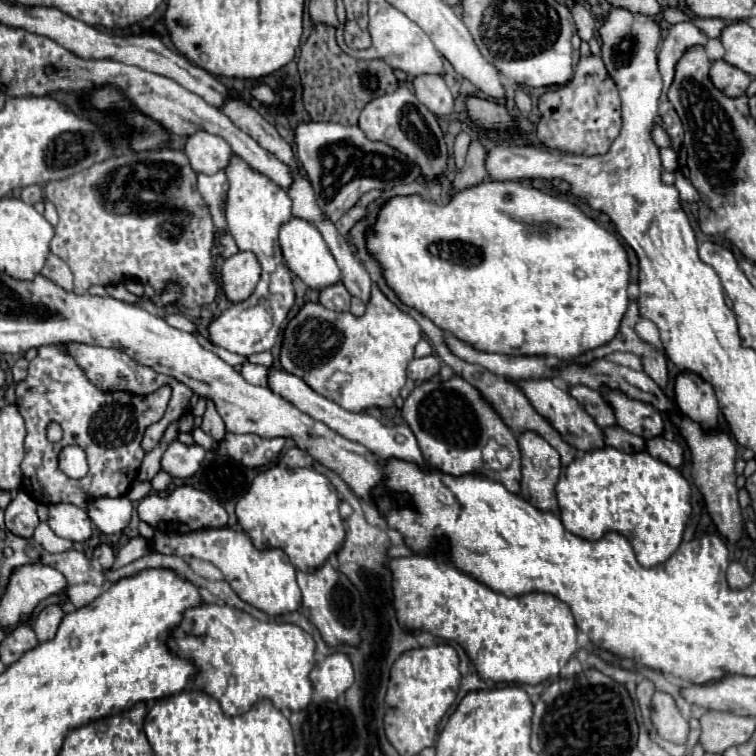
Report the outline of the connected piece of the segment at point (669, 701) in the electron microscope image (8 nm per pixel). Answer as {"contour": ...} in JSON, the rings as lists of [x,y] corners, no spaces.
{"contour":[[[665,692],[653,694],[653,710],[651,710],[651,722],[657,730],[657,736],[673,742],[673,744],[685,744],[689,734],[687,720],[679,714],[673,698]]]}

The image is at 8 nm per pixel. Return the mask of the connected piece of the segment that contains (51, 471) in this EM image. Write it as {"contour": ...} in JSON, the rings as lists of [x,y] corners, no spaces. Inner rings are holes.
{"contour":[[[61,344],[41,348],[29,362],[27,378],[17,384],[17,408],[27,426],[25,460],[21,464],[25,476],[23,490],[39,504],[49,506],[67,502],[83,510],[87,510],[91,498],[117,498],[127,494],[145,456],[141,448],[145,428],[163,418],[169,398],[171,394],[133,396],[127,392],[101,392],[87,380],[83,370],[73,362]],[[51,420],[61,424],[65,436],[55,444],[45,436],[45,428]],[[71,444],[81,446],[87,452],[89,472],[79,480],[65,476],[57,468],[59,452]]]}

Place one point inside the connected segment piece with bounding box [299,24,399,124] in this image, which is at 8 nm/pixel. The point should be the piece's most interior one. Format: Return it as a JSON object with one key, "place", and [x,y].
{"place":[336,87]}

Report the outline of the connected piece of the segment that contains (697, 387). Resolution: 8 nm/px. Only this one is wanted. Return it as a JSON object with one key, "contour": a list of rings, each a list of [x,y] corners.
{"contour":[[[679,372],[675,378],[675,400],[679,410],[705,428],[715,428],[719,406],[713,386],[695,372]]]}

